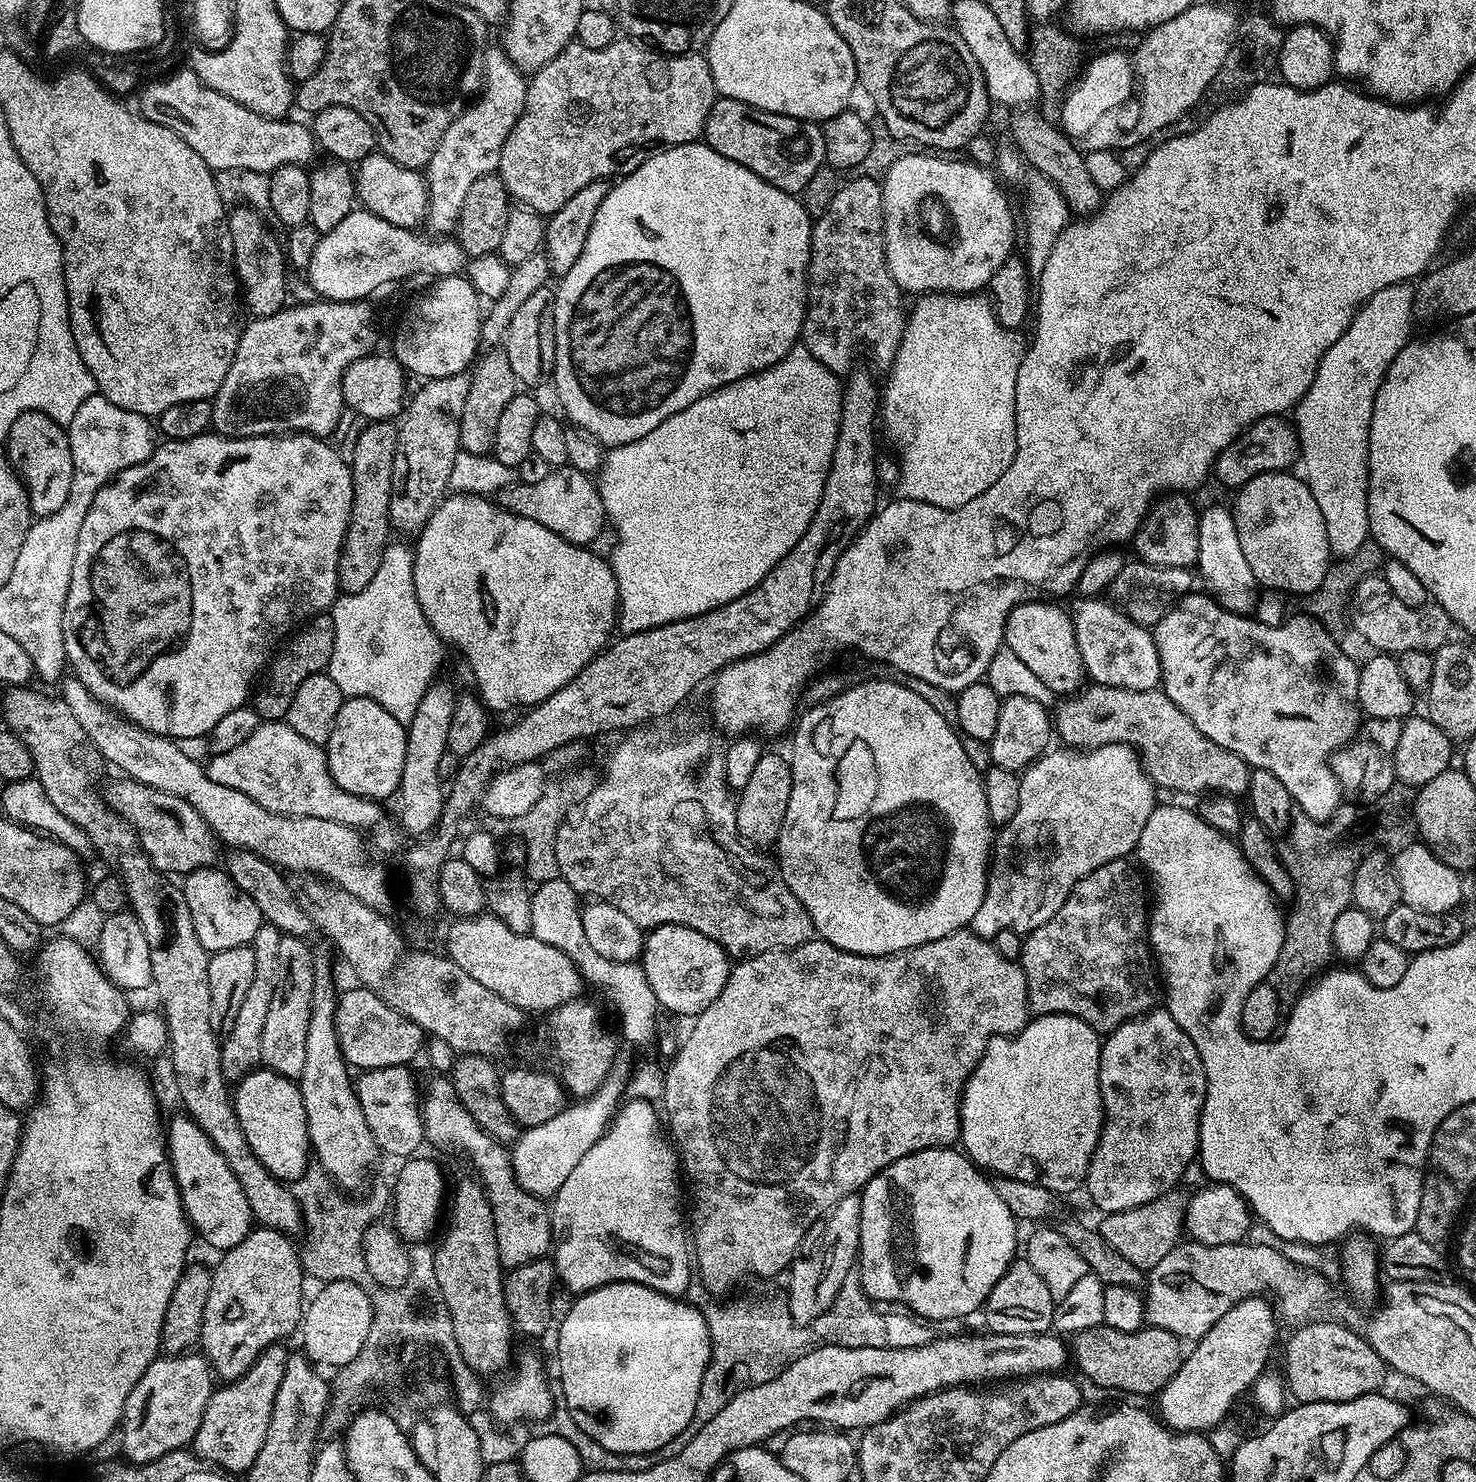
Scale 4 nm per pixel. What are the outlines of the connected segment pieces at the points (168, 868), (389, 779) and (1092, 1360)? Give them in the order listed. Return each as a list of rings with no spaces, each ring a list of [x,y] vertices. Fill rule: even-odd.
[[[116,778],[102,788],[102,795],[109,806],[136,832],[142,850],[152,859],[159,872],[187,874],[199,868],[210,868],[217,863],[216,844],[218,837],[211,826],[182,798],[154,790],[137,780]]]
[[[349,696],[334,718],[334,730],[326,745],[328,769],[338,786],[346,794],[361,796],[367,800],[384,802],[387,796],[397,795],[402,778],[402,762],[406,762],[405,725],[394,718],[378,702],[370,698]]]
[[[1104,1323],[1075,1333],[1070,1340],[1070,1356],[1076,1368],[1092,1384],[1129,1392],[1132,1396],[1155,1397],[1174,1378],[1182,1363],[1181,1341],[1172,1332],[1145,1326],[1136,1332],[1114,1330]]]

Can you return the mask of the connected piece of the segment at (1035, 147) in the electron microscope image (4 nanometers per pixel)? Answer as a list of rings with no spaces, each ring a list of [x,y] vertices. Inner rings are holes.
[[[1016,110],[1012,116],[1012,139],[1016,151],[1023,157],[1023,163],[1033,173],[1044,176],[1062,194],[1068,204],[1069,213],[1091,214],[1102,203],[1102,191],[1096,185],[1094,177],[1088,173],[1085,153],[1072,143],[1057,126],[1050,125],[1036,110]],[[1033,111],[1033,112],[1032,112]]]

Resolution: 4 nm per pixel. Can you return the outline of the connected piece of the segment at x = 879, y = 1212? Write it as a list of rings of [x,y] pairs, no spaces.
[[[955,1147],[927,1148],[910,1154],[906,1158],[898,1158],[898,1162],[886,1166],[877,1176],[870,1178],[870,1182],[864,1185],[859,1197],[862,1206],[862,1222],[860,1223],[858,1279],[860,1285],[864,1287],[868,1299],[873,1302],[885,1300],[888,1304],[905,1304],[904,1308],[909,1313],[928,1322],[956,1320],[959,1316],[970,1315],[971,1312],[979,1313],[988,1300],[990,1290],[994,1290],[994,1286],[998,1286],[998,1278],[1002,1278],[1002,1274],[1006,1274],[1006,1270],[1013,1260],[1017,1259],[1016,1227],[1018,1227],[1018,1221],[1015,1214],[1010,1210],[1010,1206],[1006,1206],[1006,1202],[1002,1202],[1002,1198],[998,1198],[995,1183],[981,1169],[977,1168],[963,1151],[957,1150]]]

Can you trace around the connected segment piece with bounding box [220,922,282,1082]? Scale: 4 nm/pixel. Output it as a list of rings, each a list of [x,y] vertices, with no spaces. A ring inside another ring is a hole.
[[[261,923],[258,934],[254,934],[251,948],[254,950],[254,979],[242,997],[242,1007],[234,1017],[234,1026],[220,1041],[220,1066],[225,1081],[236,1082],[240,1077],[253,1071],[261,1063],[262,1029],[266,1027],[266,1013],[270,1010],[270,1002],[274,1002],[277,977],[280,974],[278,966],[278,942],[282,933],[270,923]]]

